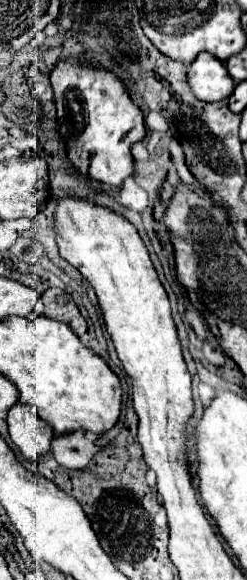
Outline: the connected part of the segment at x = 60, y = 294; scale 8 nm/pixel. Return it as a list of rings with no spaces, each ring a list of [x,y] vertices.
[[[52,287],[52,289],[46,289],[46,291],[40,295],[40,299],[42,299],[42,303],[46,305],[46,317],[70,325],[70,329],[72,329],[76,335],[86,333],[86,321],[84,321],[84,317],[80,315],[74,299],[72,299],[66,291]]]

